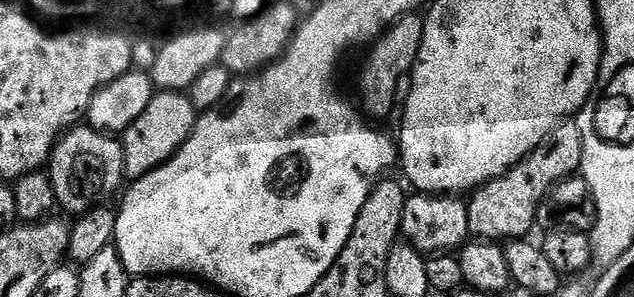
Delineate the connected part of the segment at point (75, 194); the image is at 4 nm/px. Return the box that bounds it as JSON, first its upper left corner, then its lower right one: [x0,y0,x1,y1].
[46,125,125,217]

